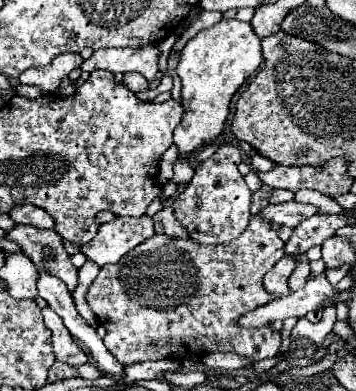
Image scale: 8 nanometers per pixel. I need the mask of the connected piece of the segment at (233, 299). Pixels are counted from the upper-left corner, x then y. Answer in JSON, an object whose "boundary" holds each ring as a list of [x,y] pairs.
{"boundary":[[[254,215],[248,229],[228,245],[198,245],[192,239],[176,239],[156,233],[124,255],[120,263],[100,269],[86,293],[86,301],[98,323],[108,331],[104,345],[122,365],[154,359],[182,359],[192,355],[202,357],[214,351],[232,351],[260,361],[278,355],[280,333],[270,327],[242,329],[238,327],[238,317],[272,299],[272,295],[262,287],[262,277],[282,257],[284,241],[266,219],[260,219],[260,215]]]}

